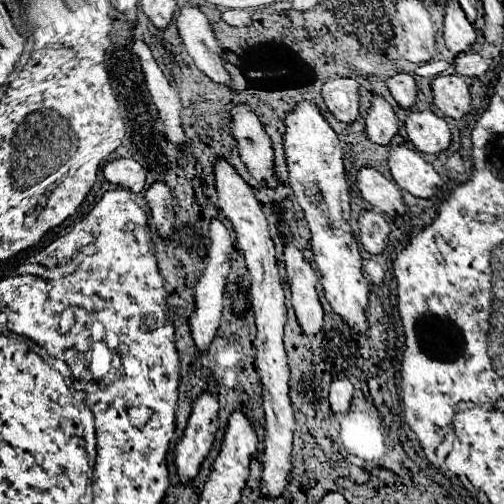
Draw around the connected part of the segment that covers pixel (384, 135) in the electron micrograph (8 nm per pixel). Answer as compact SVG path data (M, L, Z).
M379 96L373 98L373 104L365 118L365 130L371 142L381 144L381 146L391 144L393 136L399 132L399 122L389 102L385 102Z

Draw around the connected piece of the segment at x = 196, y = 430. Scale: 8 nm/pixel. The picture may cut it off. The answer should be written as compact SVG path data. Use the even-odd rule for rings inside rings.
M203 392L195 398L191 418L187 422L183 440L177 444L177 472L181 482L191 482L199 472L201 462L215 442L219 428L219 402L211 392Z

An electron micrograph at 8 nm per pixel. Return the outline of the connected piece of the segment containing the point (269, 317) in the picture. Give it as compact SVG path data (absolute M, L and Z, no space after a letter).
M219 160L215 166L215 186L219 194L219 208L223 216L233 224L237 248L245 256L251 274L251 308L257 322L257 368L263 380L263 402L265 402L265 456L263 456L263 484L261 494L277 498L287 486L291 468L291 440L293 440L293 408L289 402L289 366L283 348L283 326L285 326L285 296L281 278L277 272L277 258L273 240L269 234L267 218L253 194L253 188L235 172L231 164Z

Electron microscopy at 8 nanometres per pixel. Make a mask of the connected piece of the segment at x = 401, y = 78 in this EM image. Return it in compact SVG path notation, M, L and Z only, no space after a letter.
M395 74L395 76L387 78L387 88L401 108L409 110L415 104L417 86L415 86L415 78L411 74Z

